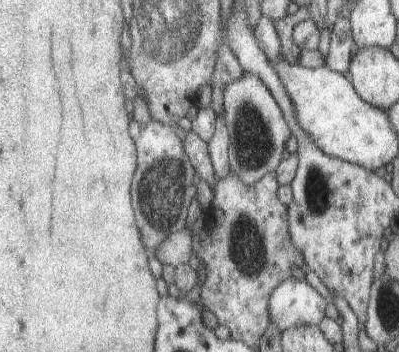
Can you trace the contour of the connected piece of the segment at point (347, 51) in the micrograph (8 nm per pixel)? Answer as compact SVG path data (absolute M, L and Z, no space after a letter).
M343 17L333 30L332 52L328 59L334 70L347 73L351 71L355 56L361 51L353 33L350 17Z

